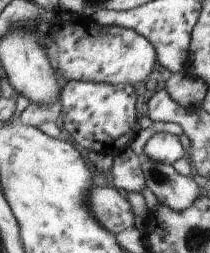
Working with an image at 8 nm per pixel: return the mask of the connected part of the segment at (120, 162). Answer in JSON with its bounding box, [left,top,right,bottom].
[112,146,146,193]

